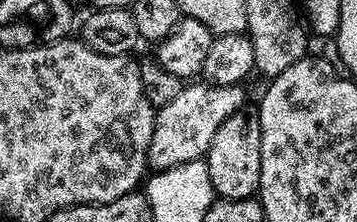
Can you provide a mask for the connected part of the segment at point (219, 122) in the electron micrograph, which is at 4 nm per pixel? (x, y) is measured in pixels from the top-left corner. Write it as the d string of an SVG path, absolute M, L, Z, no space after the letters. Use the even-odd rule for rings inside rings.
M201 84L183 89L166 107L166 115L154 124L152 144L148 151L148 162L159 172L174 170L186 162L197 162L214 144L219 128L242 106L242 86L238 84Z

